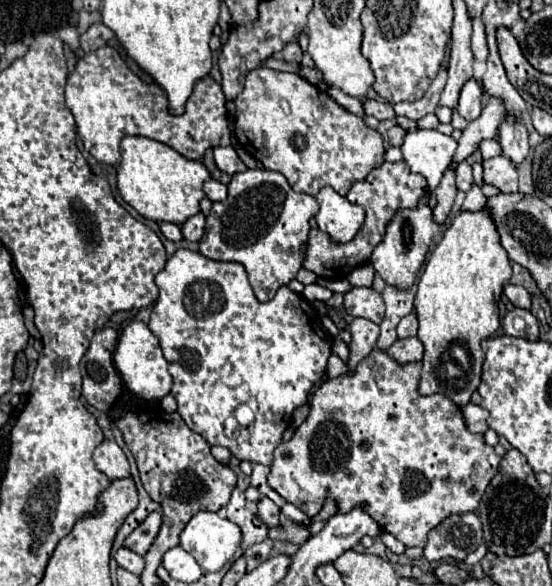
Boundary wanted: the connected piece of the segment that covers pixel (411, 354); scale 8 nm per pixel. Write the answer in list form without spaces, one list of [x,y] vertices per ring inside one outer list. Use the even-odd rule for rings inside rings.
[[[417,337],[409,339],[397,339],[387,353],[397,359],[399,363],[411,363],[411,361],[421,361],[423,359],[423,343]]]

